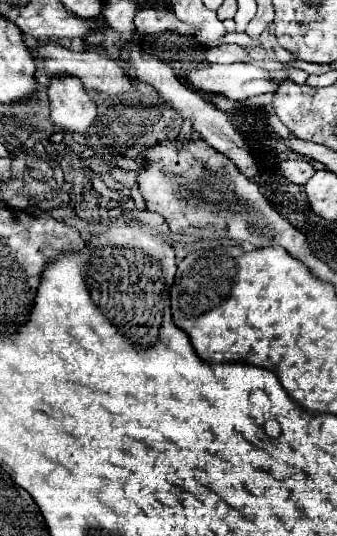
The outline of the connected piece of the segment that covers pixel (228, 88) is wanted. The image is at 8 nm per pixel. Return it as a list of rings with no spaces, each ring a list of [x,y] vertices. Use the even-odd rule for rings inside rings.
[[[253,63],[209,65],[183,71],[181,77],[197,91],[223,95],[227,99],[249,99],[261,93],[273,93],[279,87],[279,83],[267,79],[267,71]]]

